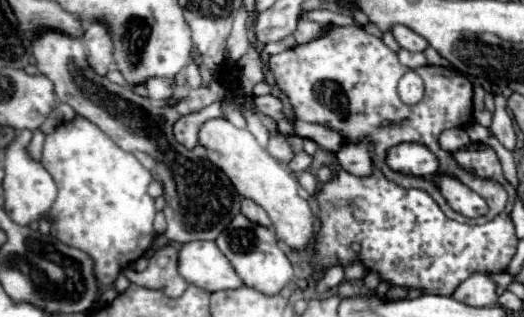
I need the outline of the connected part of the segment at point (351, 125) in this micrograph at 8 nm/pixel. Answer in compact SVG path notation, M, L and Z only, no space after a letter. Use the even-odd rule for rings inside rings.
M331 25L321 37L311 39L305 45L297 45L293 49L287 49L279 55L269 57L267 67L273 73L279 91L289 99L293 107L293 115L297 119L325 125L337 131L345 141L351 141L351 143L369 141L373 145L371 161L375 169L379 169L389 181L405 189L421 189L427 195L431 195L449 219L455 219L459 223L487 223L505 209L507 193L503 185L491 179L479 179L475 173L465 171L463 167L459 167L459 163L453 159L449 151L443 151L439 147L439 135L445 129L467 127L473 123L473 87L471 87L471 81L459 71L451 67L431 67L431 65L415 69L415 73L425 83L425 95L423 95L423 101L415 105L405 105L399 99L397 81L409 71L409 67L401 65L397 55L381 39L369 35L363 27L339 27L339 25ZM385 119L393 121L393 125L383 127L381 121ZM403 141L419 141L427 145L439 157L441 171L459 177L467 187L475 189L487 201L489 213L479 219L467 219L455 213L447 205L447 201L443 199L443 195L433 183L429 181L411 183L411 177L391 171L383 163L385 151L391 145L397 145Z

